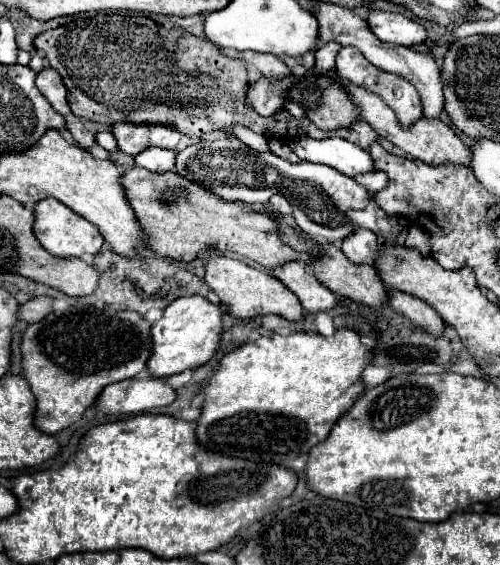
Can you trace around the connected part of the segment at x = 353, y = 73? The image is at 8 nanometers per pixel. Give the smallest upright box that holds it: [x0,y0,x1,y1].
[336,47,422,129]

